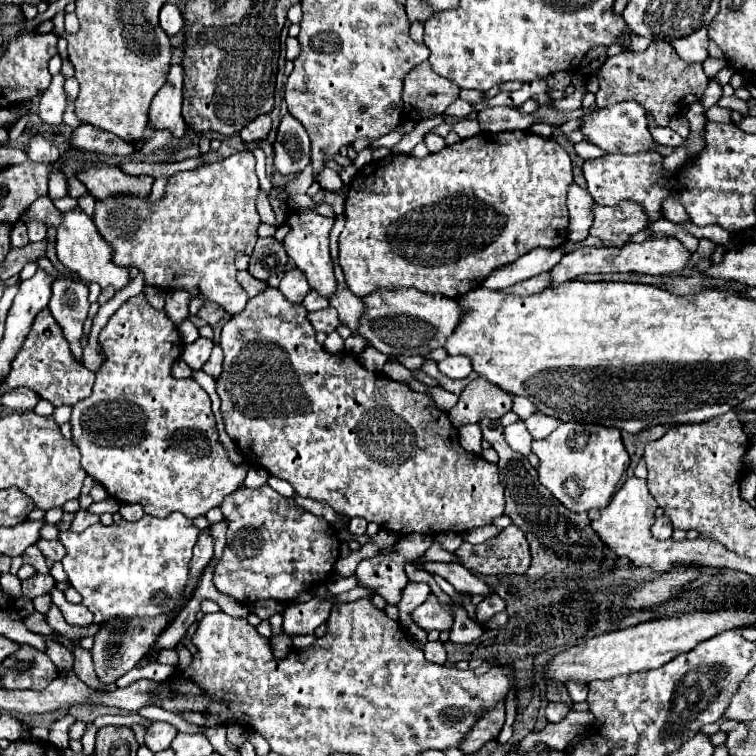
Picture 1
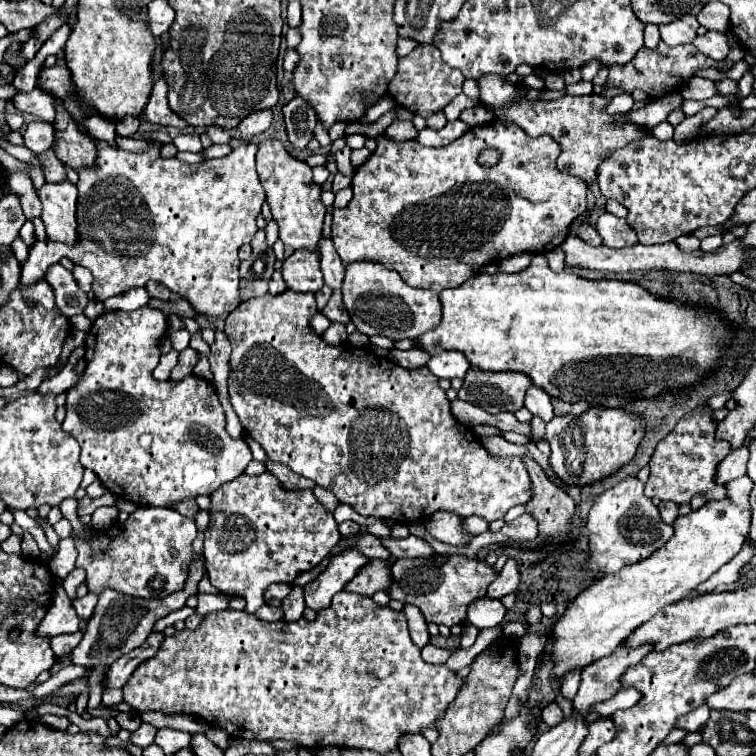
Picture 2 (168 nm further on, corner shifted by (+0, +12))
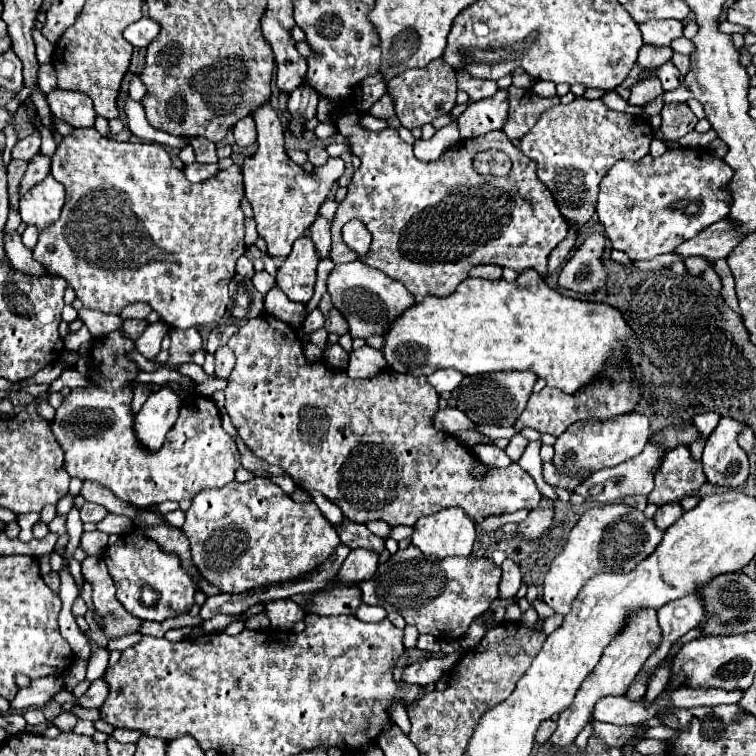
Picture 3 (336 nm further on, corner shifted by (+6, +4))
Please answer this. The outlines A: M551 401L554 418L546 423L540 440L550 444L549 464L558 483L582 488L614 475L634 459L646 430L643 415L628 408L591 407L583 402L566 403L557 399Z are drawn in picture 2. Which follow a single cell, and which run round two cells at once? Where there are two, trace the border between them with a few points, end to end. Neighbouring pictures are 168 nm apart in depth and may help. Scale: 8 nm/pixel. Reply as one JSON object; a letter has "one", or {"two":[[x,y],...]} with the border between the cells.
{"A":{"two":[[591,407],[578,415],[573,413],[554,415]]}}

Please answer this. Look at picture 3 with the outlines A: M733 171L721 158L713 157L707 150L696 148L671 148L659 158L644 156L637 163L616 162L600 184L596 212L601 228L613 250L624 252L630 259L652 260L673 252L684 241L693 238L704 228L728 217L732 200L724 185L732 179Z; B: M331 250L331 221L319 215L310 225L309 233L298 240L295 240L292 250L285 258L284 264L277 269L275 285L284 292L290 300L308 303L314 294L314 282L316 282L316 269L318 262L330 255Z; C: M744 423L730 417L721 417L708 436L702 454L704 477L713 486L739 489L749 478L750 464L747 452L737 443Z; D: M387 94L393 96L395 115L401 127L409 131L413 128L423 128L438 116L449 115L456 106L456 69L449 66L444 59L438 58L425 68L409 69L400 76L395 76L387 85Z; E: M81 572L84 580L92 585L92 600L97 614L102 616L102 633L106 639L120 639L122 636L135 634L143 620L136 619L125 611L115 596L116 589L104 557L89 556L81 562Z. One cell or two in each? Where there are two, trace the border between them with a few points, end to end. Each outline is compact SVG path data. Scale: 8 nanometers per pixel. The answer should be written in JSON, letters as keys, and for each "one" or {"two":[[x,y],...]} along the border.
{"A":"one","B":{"two":[[308,234],[315,247],[320,259]]},"C":"one","D":"one","E":"one"}

